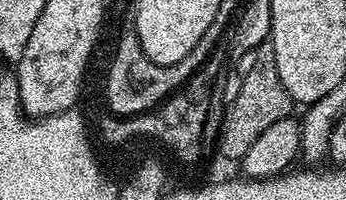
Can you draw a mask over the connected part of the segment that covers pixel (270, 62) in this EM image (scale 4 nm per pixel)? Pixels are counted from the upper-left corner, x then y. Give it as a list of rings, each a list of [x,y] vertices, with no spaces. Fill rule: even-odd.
[[[266,43],[248,50],[245,57],[245,74],[241,77],[241,86],[237,94],[225,106],[225,118],[221,124],[221,134],[217,137],[216,152],[222,153],[233,163],[240,162],[243,155],[255,144],[255,139],[279,123],[279,119],[290,116],[294,112],[295,102],[287,95],[283,83],[279,79],[279,71],[275,67],[275,55],[272,44]]]

